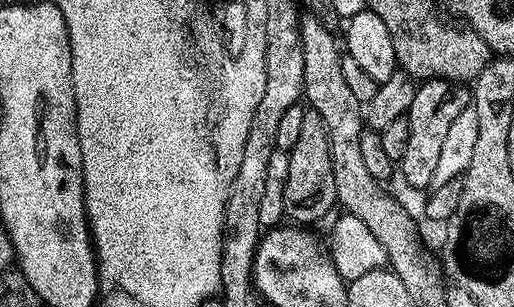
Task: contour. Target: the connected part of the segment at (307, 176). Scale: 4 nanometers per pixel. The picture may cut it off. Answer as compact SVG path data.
M305 110L302 130L288 160L290 169L284 186L285 216L296 225L316 225L312 223L326 218L331 213L332 207L337 206L328 130L316 111Z

